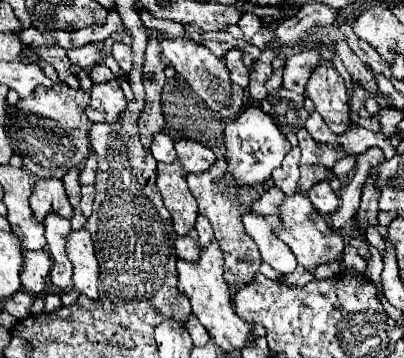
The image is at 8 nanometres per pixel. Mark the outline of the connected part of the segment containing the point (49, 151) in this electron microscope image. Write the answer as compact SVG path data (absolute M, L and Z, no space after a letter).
M54 83L52 87L36 87L32 97L20 99L14 107L6 103L6 135L12 151L22 157L32 175L62 179L68 169L84 163L90 149L88 119L84 115L88 101L88 93Z

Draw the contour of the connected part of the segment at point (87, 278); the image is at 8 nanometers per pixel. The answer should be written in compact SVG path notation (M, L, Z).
M86 229L70 231L66 239L66 253L74 267L74 289L88 295L90 299L98 299L98 261Z

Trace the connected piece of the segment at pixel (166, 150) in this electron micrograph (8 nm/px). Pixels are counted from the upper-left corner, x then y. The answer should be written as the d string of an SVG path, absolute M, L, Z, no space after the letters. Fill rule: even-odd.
M156 133L156 135L152 137L150 151L152 151L154 159L156 159L156 161L162 161L162 163L168 163L168 161L174 161L174 159L176 159L174 141L172 141L170 135L166 135L166 133Z

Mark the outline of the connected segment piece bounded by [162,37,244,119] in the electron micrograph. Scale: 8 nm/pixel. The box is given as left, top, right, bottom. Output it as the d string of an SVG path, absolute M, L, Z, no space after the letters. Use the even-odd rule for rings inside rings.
M168 37L162 39L162 53L170 61L177 75L183 77L196 95L216 113L220 113L222 119L234 119L242 111L244 101L244 89L240 85L234 85L230 81L230 73L226 69L226 63L216 57L212 51L208 51L204 45L196 45L194 41L186 37Z

